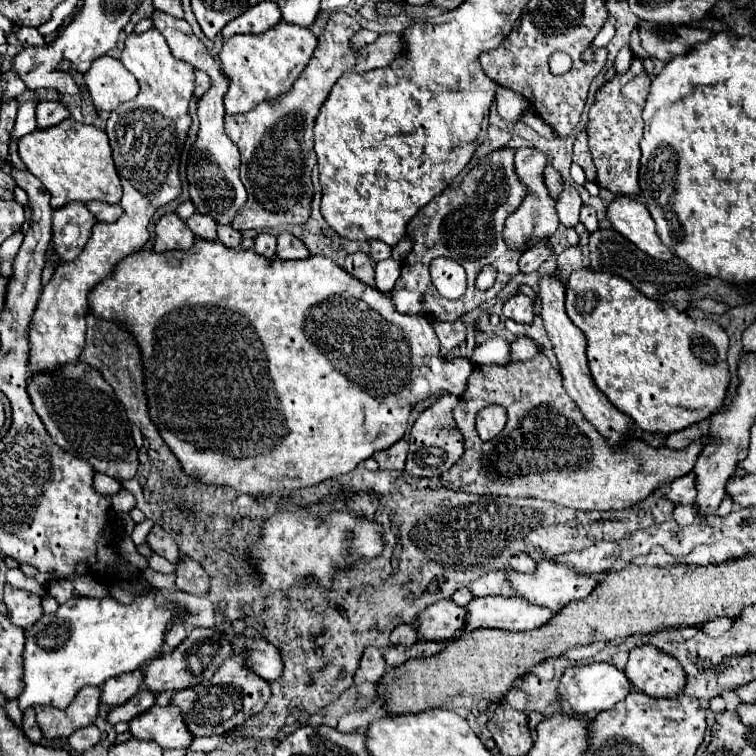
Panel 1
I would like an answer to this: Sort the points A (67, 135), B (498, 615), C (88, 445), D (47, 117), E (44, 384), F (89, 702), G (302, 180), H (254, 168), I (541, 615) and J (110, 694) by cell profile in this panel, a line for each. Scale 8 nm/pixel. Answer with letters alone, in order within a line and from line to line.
A
B I
C E
D
F
G H
J

